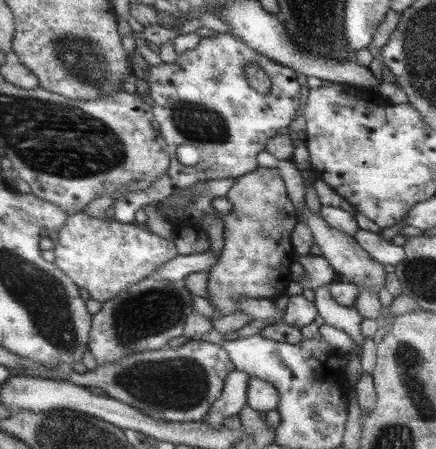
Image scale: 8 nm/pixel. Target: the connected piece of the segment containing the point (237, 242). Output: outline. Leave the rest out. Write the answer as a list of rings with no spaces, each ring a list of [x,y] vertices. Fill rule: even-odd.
[[[257,166],[256,169],[238,176],[226,192],[225,197],[232,203],[232,210],[221,217],[224,223],[224,246],[219,252],[216,263],[209,269],[206,283],[208,301],[210,301],[213,308],[220,310],[220,315],[240,310],[238,309],[238,298],[240,297],[274,300],[276,297],[285,294],[286,286],[289,281],[292,281],[290,264],[292,264],[295,257],[289,236],[296,218],[284,211],[284,209],[290,209],[290,200],[284,182],[276,168]],[[276,203],[288,203],[288,207],[279,209]]]

